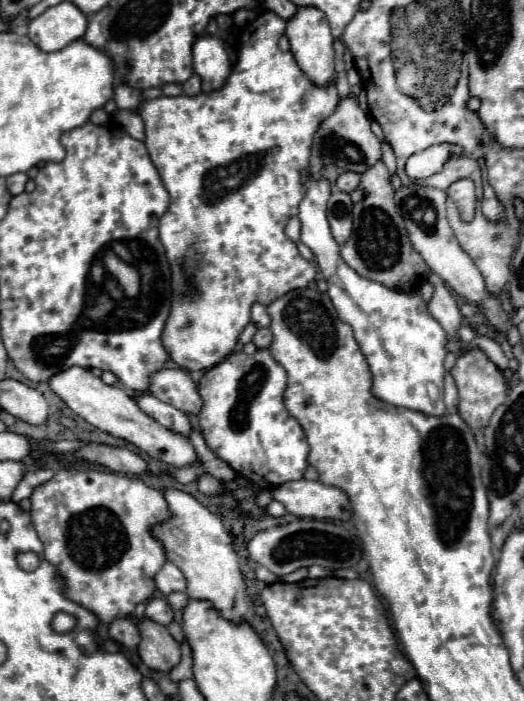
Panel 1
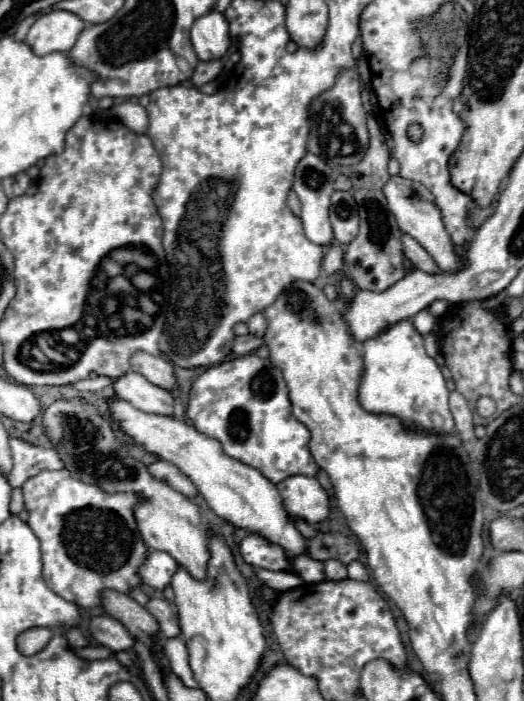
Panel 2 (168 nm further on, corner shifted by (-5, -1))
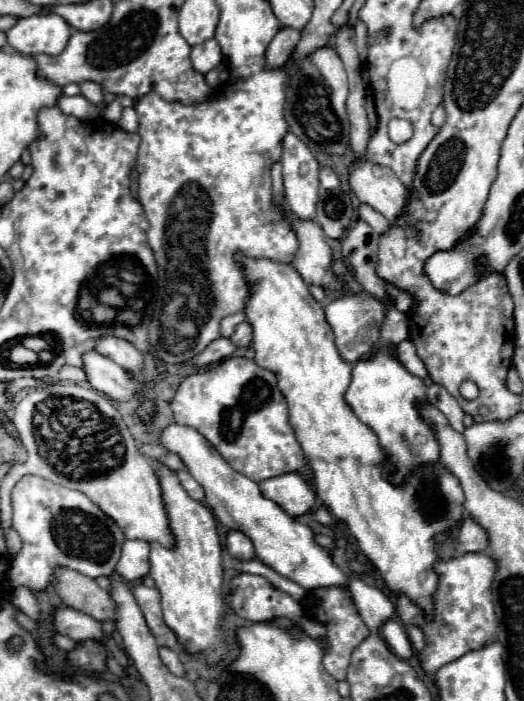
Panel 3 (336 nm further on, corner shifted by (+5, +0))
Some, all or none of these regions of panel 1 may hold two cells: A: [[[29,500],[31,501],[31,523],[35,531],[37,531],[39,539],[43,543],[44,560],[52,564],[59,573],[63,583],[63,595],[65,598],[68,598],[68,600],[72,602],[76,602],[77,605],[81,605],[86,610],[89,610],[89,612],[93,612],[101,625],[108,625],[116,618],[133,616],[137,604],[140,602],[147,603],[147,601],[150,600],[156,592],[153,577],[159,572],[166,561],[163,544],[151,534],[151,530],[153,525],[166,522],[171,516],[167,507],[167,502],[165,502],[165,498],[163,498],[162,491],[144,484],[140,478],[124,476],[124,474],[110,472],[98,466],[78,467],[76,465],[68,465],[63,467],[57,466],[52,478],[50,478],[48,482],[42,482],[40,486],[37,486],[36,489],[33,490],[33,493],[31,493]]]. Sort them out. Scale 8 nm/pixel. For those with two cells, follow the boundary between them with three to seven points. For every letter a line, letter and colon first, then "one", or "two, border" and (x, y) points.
A: one

